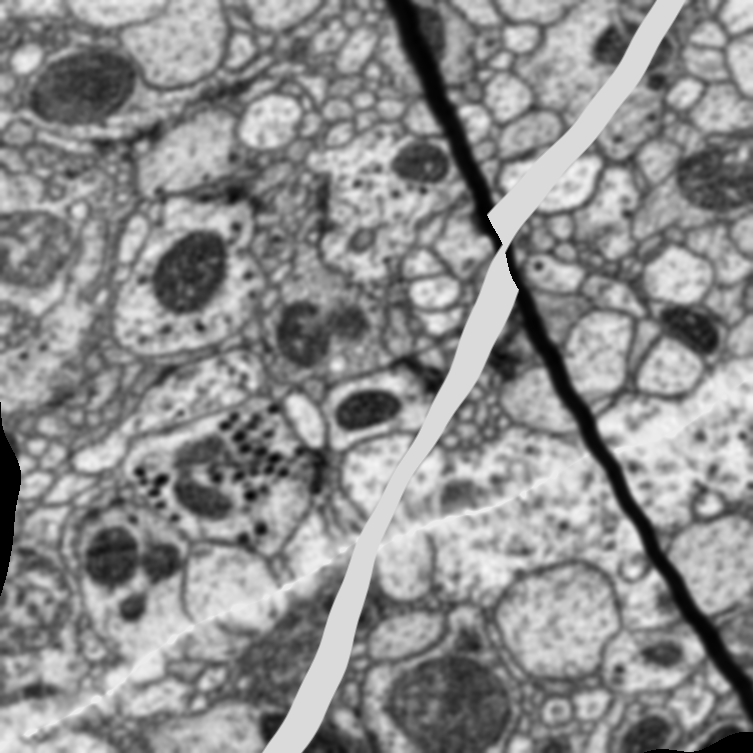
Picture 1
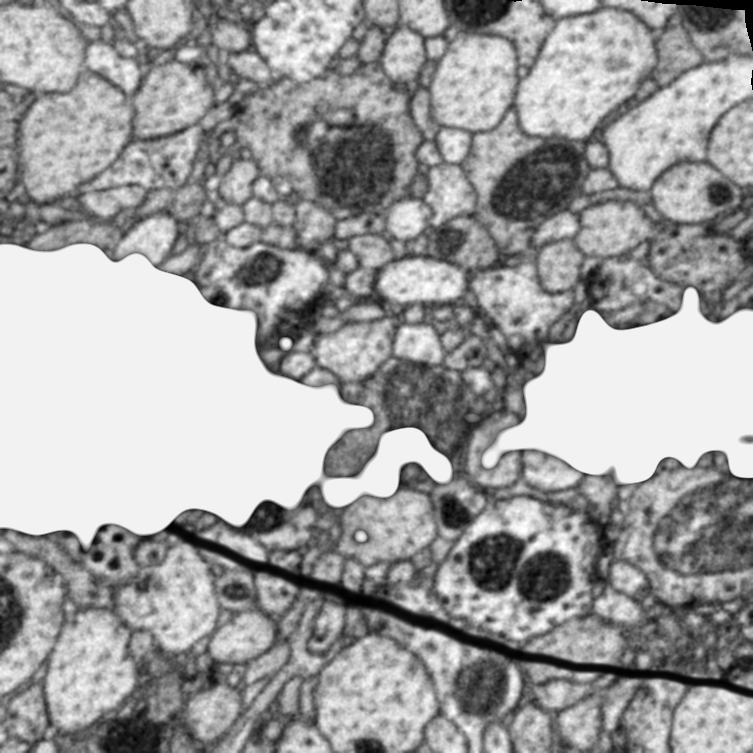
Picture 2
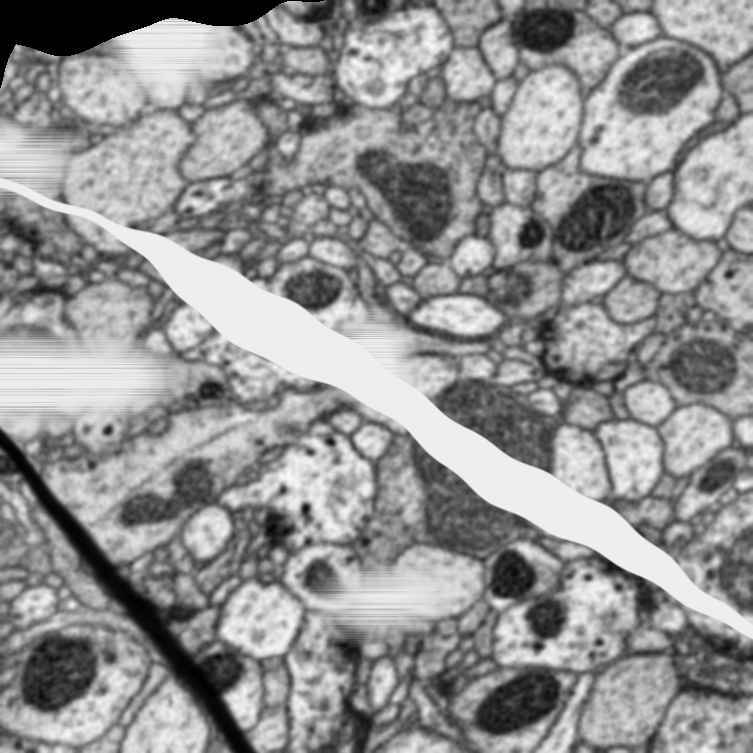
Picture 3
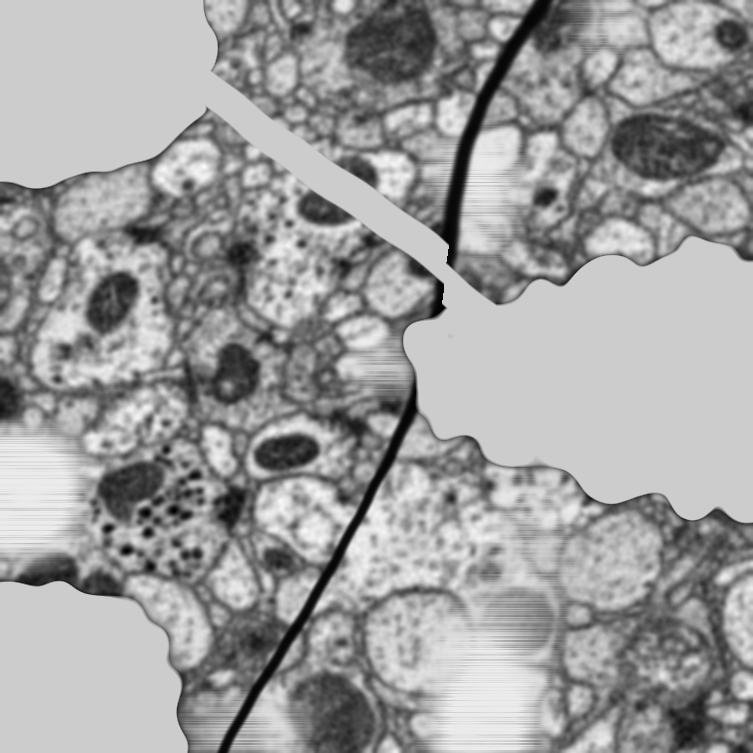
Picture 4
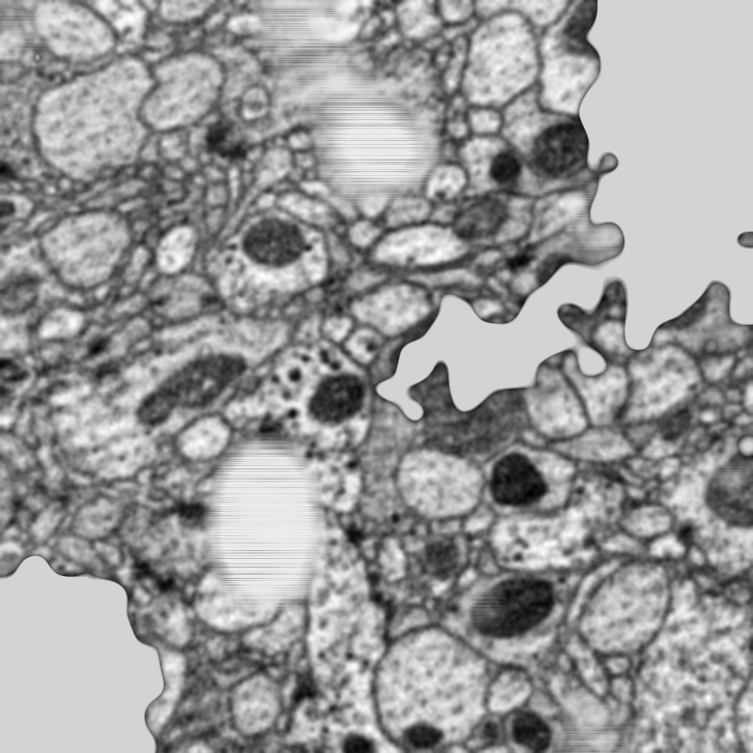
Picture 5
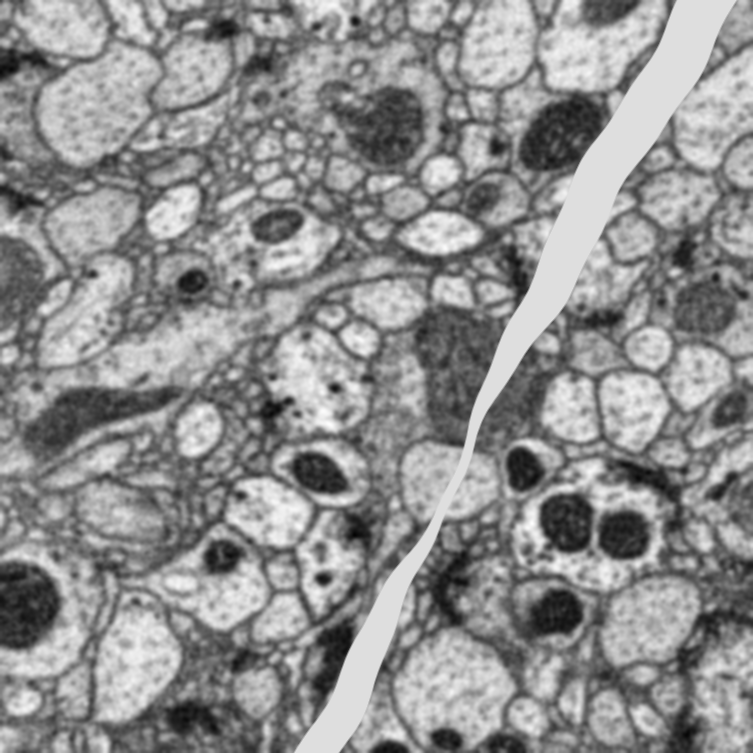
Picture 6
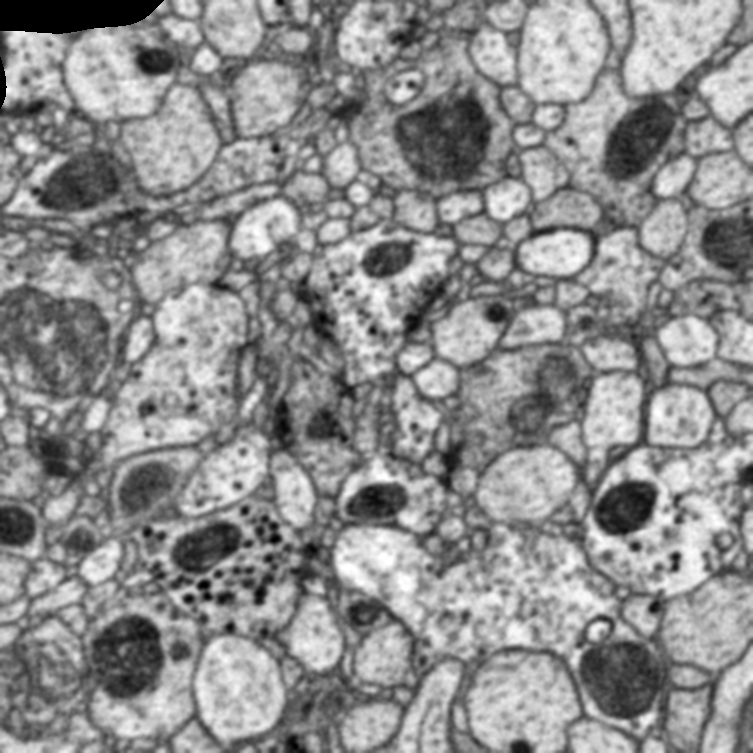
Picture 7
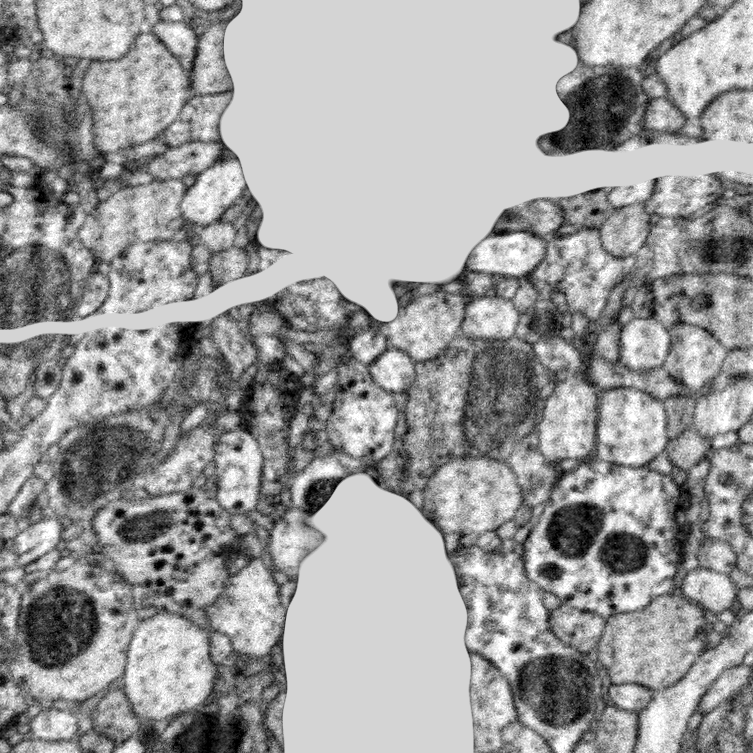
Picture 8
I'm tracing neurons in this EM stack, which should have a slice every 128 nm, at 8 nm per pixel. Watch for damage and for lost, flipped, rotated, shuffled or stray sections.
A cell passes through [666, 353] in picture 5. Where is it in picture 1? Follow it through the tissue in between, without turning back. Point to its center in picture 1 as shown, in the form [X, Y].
[711, 240]

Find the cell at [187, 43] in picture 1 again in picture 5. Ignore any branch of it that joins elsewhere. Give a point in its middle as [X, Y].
[90, 128]

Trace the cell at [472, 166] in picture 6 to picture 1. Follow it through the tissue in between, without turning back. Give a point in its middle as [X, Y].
[510, 97]

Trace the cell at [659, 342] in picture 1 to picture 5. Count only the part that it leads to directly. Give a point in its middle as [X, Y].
[604, 387]

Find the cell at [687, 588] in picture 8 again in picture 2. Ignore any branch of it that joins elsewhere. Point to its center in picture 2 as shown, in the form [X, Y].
[627, 611]

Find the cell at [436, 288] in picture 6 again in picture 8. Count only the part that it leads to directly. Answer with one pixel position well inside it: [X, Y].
[498, 317]

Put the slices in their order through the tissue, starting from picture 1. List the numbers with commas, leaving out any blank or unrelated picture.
1, 4, 7, 8, 2, 6, 3, 5

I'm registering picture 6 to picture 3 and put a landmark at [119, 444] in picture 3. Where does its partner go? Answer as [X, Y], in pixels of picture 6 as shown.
[91, 342]

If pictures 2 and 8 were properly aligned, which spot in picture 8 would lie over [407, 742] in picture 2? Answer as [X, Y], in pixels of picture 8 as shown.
[483, 743]

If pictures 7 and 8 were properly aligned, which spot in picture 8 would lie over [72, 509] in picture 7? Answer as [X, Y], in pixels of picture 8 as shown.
[24, 476]

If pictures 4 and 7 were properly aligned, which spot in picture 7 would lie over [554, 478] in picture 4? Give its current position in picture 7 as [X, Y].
[660, 540]

